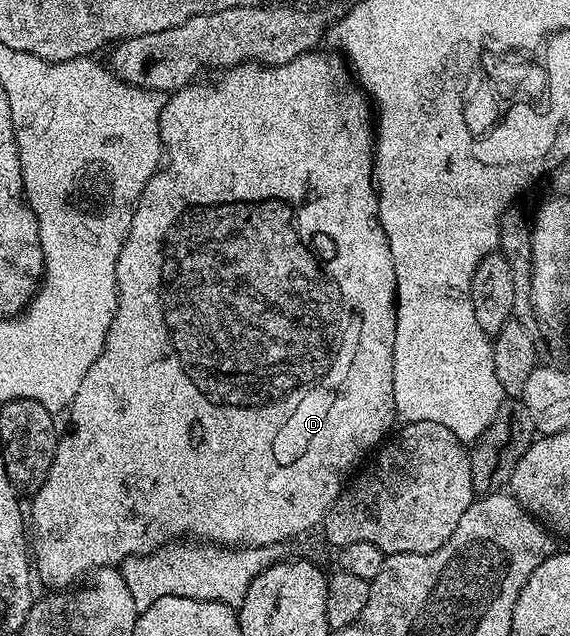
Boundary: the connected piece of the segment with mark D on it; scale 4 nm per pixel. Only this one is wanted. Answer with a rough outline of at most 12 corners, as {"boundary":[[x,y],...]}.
{"boundary":[[342,56],[159,113],[29,505],[70,590],[322,526],[392,432]]}

